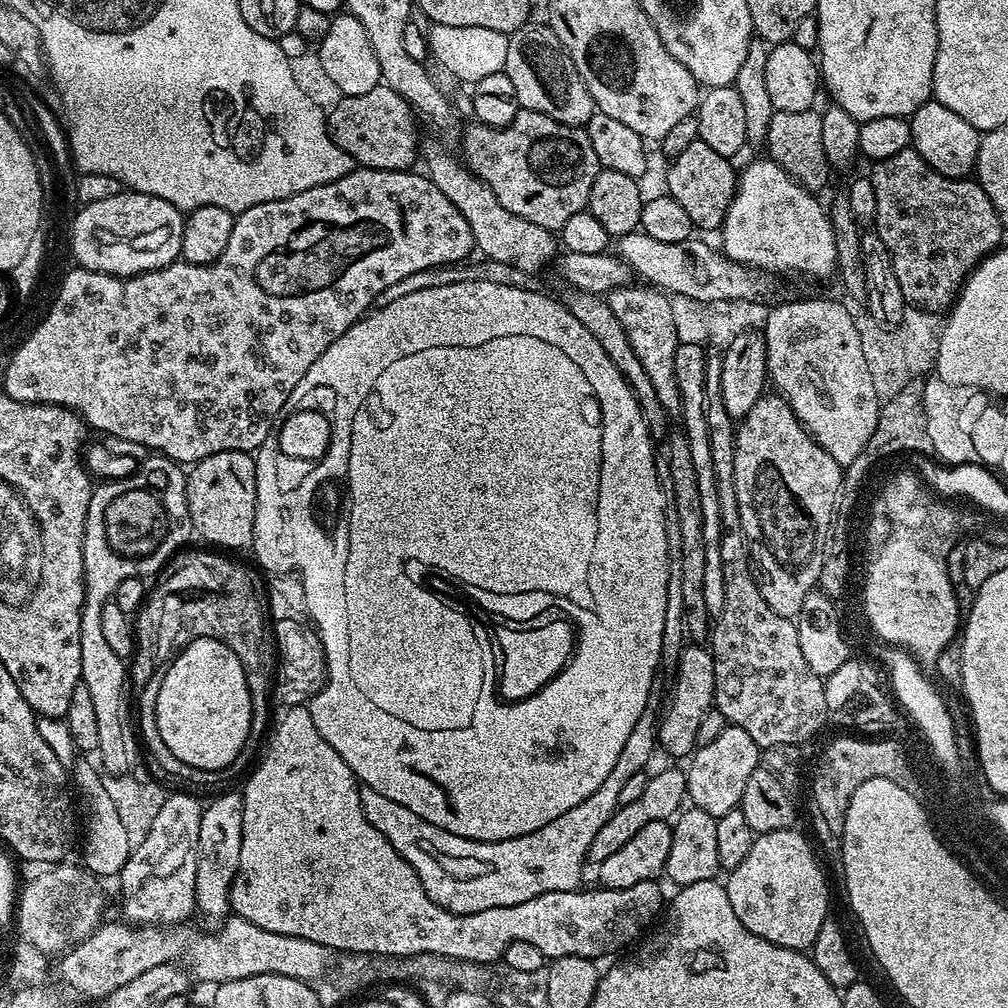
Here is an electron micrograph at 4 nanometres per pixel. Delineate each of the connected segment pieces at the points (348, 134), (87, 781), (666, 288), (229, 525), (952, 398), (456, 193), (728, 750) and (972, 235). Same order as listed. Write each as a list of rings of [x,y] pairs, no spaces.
[[[381,82],[374,86],[374,90],[366,90],[366,94],[340,96],[337,101],[332,112],[330,108],[326,116],[328,133],[332,135],[336,145],[350,154],[352,161],[359,167],[402,172],[415,165],[412,163],[416,160],[416,152],[418,156],[418,117],[406,98],[398,94],[398,90]]]
[[[77,759],[70,768],[70,776],[74,781],[75,791],[78,793],[79,799],[80,796],[84,799],[84,808],[82,804],[84,861],[82,861],[82,864],[97,878],[104,878],[104,876],[116,878],[119,877],[120,871],[126,866],[128,856],[131,854],[134,845],[126,834],[126,826],[122,826],[122,817],[118,815],[118,810],[114,807],[114,801],[110,799],[110,790],[106,790],[105,777],[103,775],[99,776],[96,773],[97,765],[95,763],[92,765],[88,760],[91,759]]]
[[[637,230],[619,237],[614,250],[637,277],[642,276],[645,283],[671,295],[688,296],[710,304],[715,300],[758,300],[764,296],[765,277],[762,271],[735,263],[696,236],[686,242],[670,243],[655,241],[650,235]]]
[[[238,450],[210,454],[210,458],[202,458],[196,464],[191,465],[186,479],[188,481],[188,513],[192,519],[195,535],[197,537],[200,535],[208,543],[204,543],[205,545],[215,546],[220,550],[247,549],[252,543],[254,514],[256,513],[255,459],[249,453]]]
[[[935,374],[923,377],[920,393],[924,402],[925,432],[933,453],[947,465],[971,463],[977,459],[969,427],[990,403],[989,393],[972,384],[959,384]]]
[[[428,144],[425,148],[423,145],[422,152],[428,155],[428,179],[434,182],[434,186],[438,186],[438,190],[442,190],[442,194],[446,194],[446,198],[450,198],[450,202],[454,202],[454,206],[458,206],[458,214],[466,218],[470,234],[474,234],[475,251],[481,252],[481,257],[504,262],[533,274],[539,273],[543,264],[551,265],[557,259],[558,240],[553,229],[526,222],[526,218],[518,218],[518,214],[510,214],[510,210],[506,210],[506,206],[494,198],[494,190],[478,179],[462,163],[459,155],[451,156],[442,145]]]
[[[725,726],[722,734],[714,738],[714,742],[699,745],[687,761],[687,799],[691,807],[706,810],[706,814],[714,817],[730,814],[730,810],[739,808],[742,790],[746,790],[746,781],[761,764],[762,750],[756,745],[754,738],[750,738],[746,730]]]
[[[911,146],[894,154],[894,158],[875,161],[871,168],[874,195],[878,201],[874,231],[880,235],[882,242],[886,242],[886,250],[890,250],[894,274],[898,278],[898,286],[902,286],[905,305],[935,314],[951,309],[964,279],[991,252],[1005,243],[1006,229],[998,218],[998,210],[994,210],[994,202],[986,198],[986,190],[982,190],[975,179],[938,174],[938,170],[930,167]]]

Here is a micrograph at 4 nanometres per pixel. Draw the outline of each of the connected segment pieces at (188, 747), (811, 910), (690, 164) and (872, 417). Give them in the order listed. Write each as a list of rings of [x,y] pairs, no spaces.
[[[198,637],[189,641],[172,657],[163,669],[160,680],[162,688],[157,702],[158,734],[162,734],[162,742],[166,742],[170,754],[186,762],[186,766],[194,766],[203,772],[223,773],[231,769],[250,734],[252,718],[250,691],[238,655],[215,637]]]
[[[791,827],[759,833],[753,839],[750,854],[727,873],[724,889],[738,922],[742,922],[750,934],[758,934],[758,938],[766,938],[766,942],[774,942],[774,946],[804,952],[811,949],[830,912],[824,872],[807,838],[796,831]]]
[[[697,138],[694,142],[690,142],[690,146],[686,146],[686,150],[682,150],[682,154],[671,157],[668,168],[668,188],[667,195],[674,198],[674,202],[678,202],[678,206],[682,206],[682,210],[686,210],[686,214],[690,218],[693,229],[700,228],[719,229],[724,223],[726,214],[730,210],[730,202],[736,193],[736,181],[738,179],[737,169],[732,169],[733,161],[727,156],[717,154],[716,151],[710,150],[710,146],[706,146],[706,142],[702,142]]]
[[[794,300],[771,307],[762,327],[767,377],[771,385],[774,384],[775,391],[787,400],[804,428],[841,466],[849,464],[860,454],[876,428],[880,409],[880,399],[864,359],[854,317],[850,308],[840,300]]]

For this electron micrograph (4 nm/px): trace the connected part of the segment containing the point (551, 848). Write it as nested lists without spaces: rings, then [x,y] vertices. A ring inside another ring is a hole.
[[[646,710],[642,718],[634,722],[634,730],[630,730],[630,738],[626,738],[626,746],[622,746],[622,754],[618,754],[618,762],[614,762],[614,770],[610,770],[606,782],[602,782],[586,802],[578,802],[578,806],[566,810],[562,818],[554,818],[554,822],[513,840],[491,844],[458,838],[458,834],[450,834],[426,822],[426,818],[418,818],[414,810],[398,806],[398,802],[386,798],[386,794],[378,794],[373,788],[360,789],[362,814],[366,814],[366,822],[370,822],[370,826],[374,826],[374,830],[386,837],[390,846],[410,862],[432,901],[455,916],[467,918],[491,908],[530,902],[530,898],[538,898],[543,892],[570,892],[581,887],[580,875],[584,872],[594,834],[610,822],[620,807],[618,793],[626,778],[649,767],[652,748],[654,752],[658,744],[657,727],[657,717],[652,717],[652,712]]]

